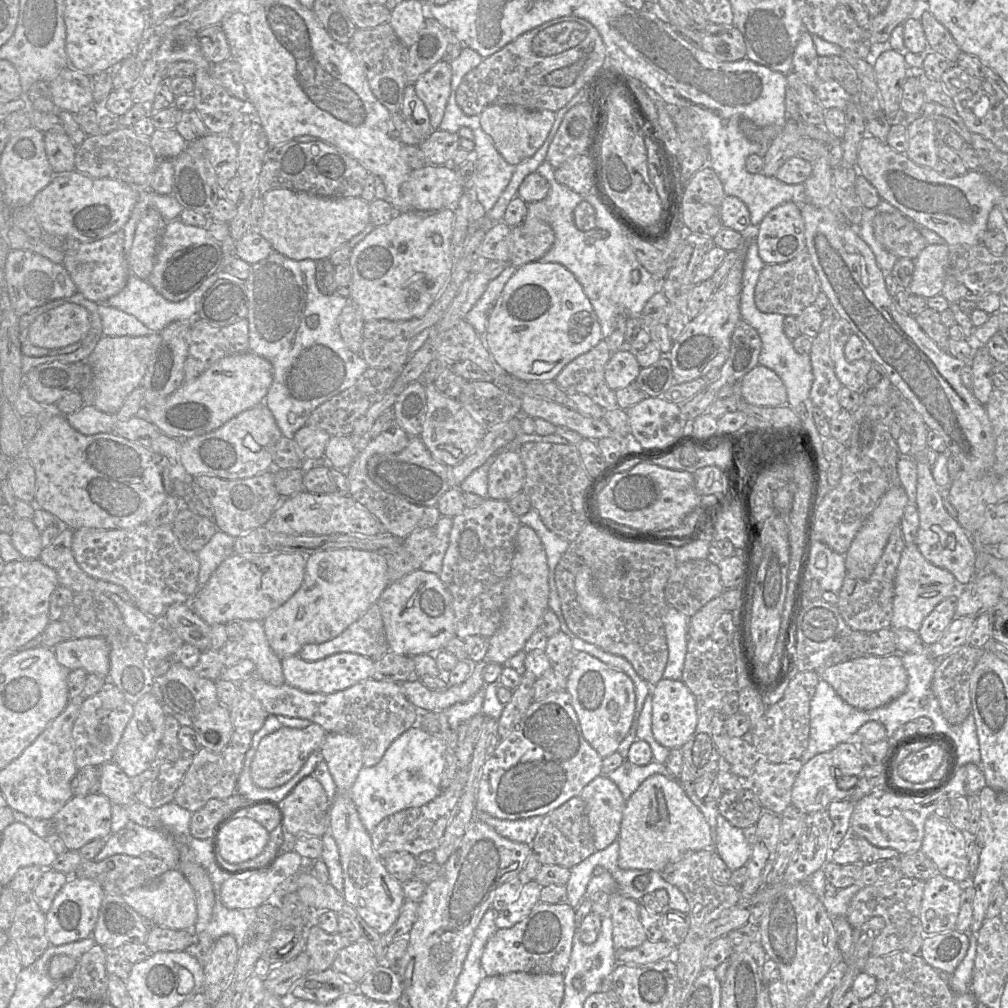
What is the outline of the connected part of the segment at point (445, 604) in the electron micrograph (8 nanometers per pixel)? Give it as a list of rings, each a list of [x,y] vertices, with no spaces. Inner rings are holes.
[[[415,570],[390,583],[377,601],[390,651],[405,656],[435,654],[456,636],[452,597],[439,576]]]

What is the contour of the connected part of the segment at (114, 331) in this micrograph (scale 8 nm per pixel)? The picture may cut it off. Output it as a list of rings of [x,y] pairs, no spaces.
[[[99,304],[103,336],[148,336],[154,333],[137,318],[107,304]]]

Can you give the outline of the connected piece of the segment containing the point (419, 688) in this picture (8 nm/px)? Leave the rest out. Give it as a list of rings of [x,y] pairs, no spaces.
[[[485,661],[473,664],[471,673],[464,682],[458,685],[449,685],[444,690],[429,689],[421,682],[420,679],[406,681],[399,684],[401,684],[404,695],[420,712],[446,711],[449,707],[457,703],[463,703],[470,700],[482,687],[487,685],[483,680],[483,669],[487,664],[488,663]]]

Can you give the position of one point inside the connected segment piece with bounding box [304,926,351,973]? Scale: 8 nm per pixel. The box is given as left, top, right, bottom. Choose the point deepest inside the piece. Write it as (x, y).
(321, 947)

